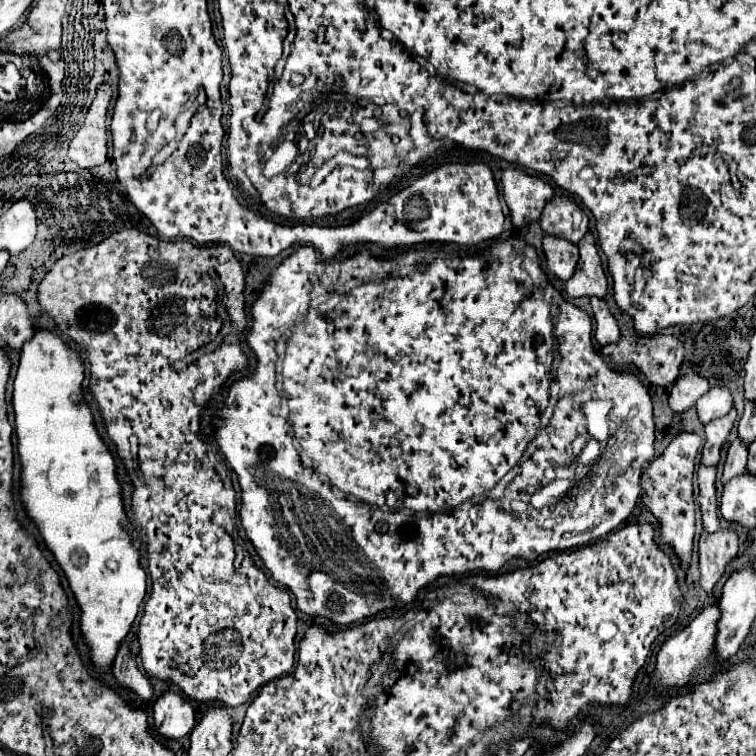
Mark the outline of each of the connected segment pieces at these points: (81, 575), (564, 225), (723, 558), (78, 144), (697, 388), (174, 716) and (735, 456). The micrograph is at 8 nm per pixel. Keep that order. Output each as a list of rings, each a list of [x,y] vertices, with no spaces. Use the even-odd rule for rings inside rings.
[[[35,329],[33,337],[21,349],[21,363],[19,363],[19,369],[17,369],[15,383],[13,383],[13,409],[15,409],[15,423],[17,423],[15,427],[17,427],[17,439],[19,439],[19,457],[21,457],[21,465],[23,465],[21,497],[23,497],[25,509],[27,509],[31,521],[41,531],[41,537],[45,539],[47,549],[55,555],[57,563],[65,571],[65,577],[67,577],[67,581],[71,585],[71,591],[73,591],[73,595],[75,595],[75,599],[77,599],[77,603],[81,607],[81,633],[83,633],[87,645],[91,647],[91,659],[93,659],[95,667],[101,669],[101,671],[107,671],[107,667],[111,667],[113,661],[115,661],[119,643],[125,639],[125,635],[129,633],[129,629],[131,629],[131,625],[135,621],[139,605],[141,605],[141,601],[145,597],[147,575],[145,575],[145,571],[141,567],[141,561],[139,561],[141,559],[141,545],[133,545],[133,537],[123,529],[123,525],[127,525],[125,521],[129,521],[129,517],[125,515],[125,507],[123,507],[123,499],[121,499],[121,483],[117,481],[117,465],[115,465],[115,459],[113,459],[109,447],[103,443],[103,439],[101,439],[101,435],[99,435],[99,431],[95,427],[91,405],[89,405],[89,401],[83,395],[83,379],[85,379],[85,363],[83,363],[79,351],[71,349],[57,333],[47,331],[47,329]],[[109,559],[115,559],[119,563],[119,567],[115,571],[105,567],[105,563]]]
[[[553,197],[549,199],[547,207],[541,213],[541,227],[547,235],[559,235],[565,237],[573,243],[579,243],[579,239],[585,235],[587,229],[587,217],[583,217],[583,223],[579,229],[573,229],[573,221],[571,221],[571,213],[577,209],[577,203],[571,197]]]
[[[719,529],[715,533],[701,533],[699,539],[699,569],[701,587],[711,593],[713,585],[725,571],[725,565],[737,555],[737,533],[731,529]]]
[[[101,83],[95,91],[95,99],[85,115],[85,121],[69,145],[69,159],[79,167],[91,169],[107,159],[107,107],[111,101],[111,85]]]
[[[687,373],[687,375],[681,375],[673,387],[671,387],[671,395],[669,395],[669,407],[675,411],[675,413],[683,413],[687,411],[689,407],[695,405],[695,401],[709,391],[709,381],[701,375],[695,375],[695,373]]]
[[[165,691],[153,701],[153,727],[163,737],[185,737],[195,725],[195,709],[179,693]]]
[[[737,437],[727,449],[727,461],[725,461],[725,469],[723,469],[723,483],[727,483],[727,479],[739,475],[739,471],[745,471],[745,469],[747,469],[747,443]]]

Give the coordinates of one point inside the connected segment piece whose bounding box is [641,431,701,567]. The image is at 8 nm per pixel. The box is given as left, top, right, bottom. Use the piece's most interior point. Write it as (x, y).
(667, 483)

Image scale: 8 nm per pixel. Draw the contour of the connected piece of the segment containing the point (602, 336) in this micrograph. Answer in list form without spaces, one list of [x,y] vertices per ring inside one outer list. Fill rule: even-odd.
[[[591,297],[591,309],[593,309],[593,317],[595,317],[595,337],[601,345],[607,343],[615,343],[615,339],[619,339],[619,327],[615,317],[611,315],[607,303],[599,297]]]

